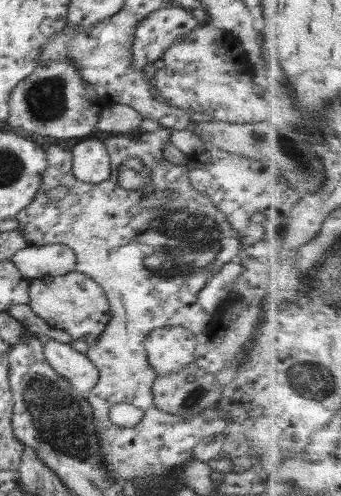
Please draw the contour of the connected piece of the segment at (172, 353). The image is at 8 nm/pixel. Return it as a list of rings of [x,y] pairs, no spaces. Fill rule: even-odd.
[[[181,326],[153,329],[144,338],[149,365],[158,376],[177,373],[194,363],[196,334]]]

